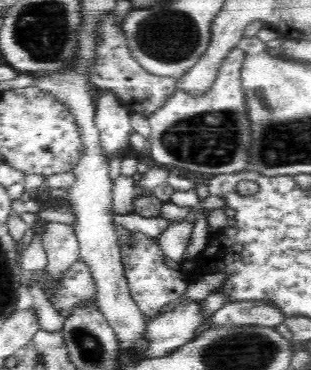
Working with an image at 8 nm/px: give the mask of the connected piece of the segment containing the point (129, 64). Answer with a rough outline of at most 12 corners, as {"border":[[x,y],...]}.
{"border":[[103,20],[87,68],[96,94],[113,91],[149,118],[177,92],[177,78],[145,70],[127,36]]}

